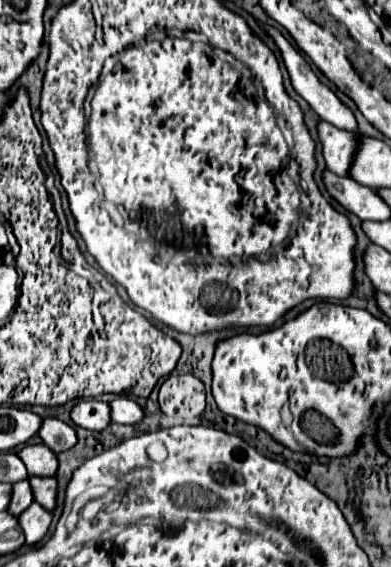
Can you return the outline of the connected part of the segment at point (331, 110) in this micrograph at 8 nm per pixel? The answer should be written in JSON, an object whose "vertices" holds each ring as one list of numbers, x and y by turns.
{"vertices":[[259,22,259,26,261,26,263,32,265,32,267,36,271,36,273,42,277,44,277,48,279,48,279,52,281,52,283,64,285,64,285,68,287,68,287,72,289,72,289,78,291,78,291,84,293,84,295,92,319,114,319,118,325,120,325,122,329,122,329,124,333,124,333,126,339,128,339,130,349,130,349,132,357,130,357,122,355,122,355,116,351,114,351,110,349,110,325,84,319,82,319,78,315,76,315,72,311,70,311,66,305,62,303,54,301,54,297,48,293,48,293,46,283,38,283,34,281,34,277,28,267,26,267,24,261,24,261,22]]}

